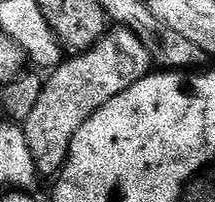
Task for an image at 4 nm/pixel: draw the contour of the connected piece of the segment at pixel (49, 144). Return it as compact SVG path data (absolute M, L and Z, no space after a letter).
M116 27L108 31L90 51L74 55L54 69L46 77L33 114L29 114L29 118L21 124L29 142L29 154L33 154L36 173L40 177L58 177L77 130L81 130L81 126L85 126L88 118L101 110L105 102L117 98L117 94L125 94L129 86L145 79L152 68L149 52L141 46L141 38L127 28Z

